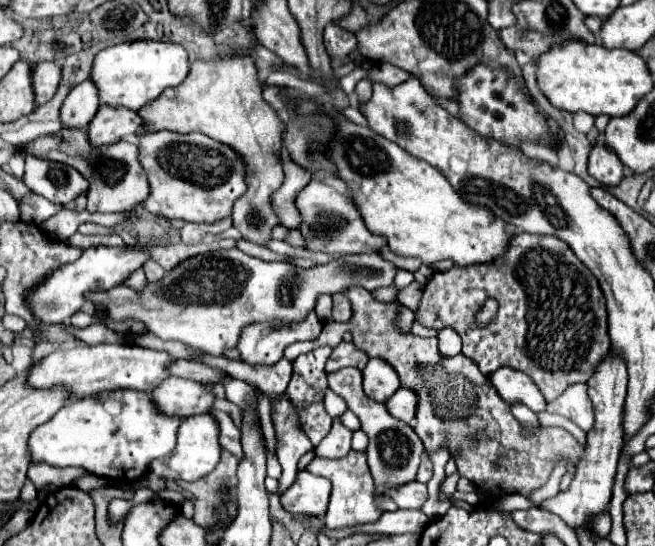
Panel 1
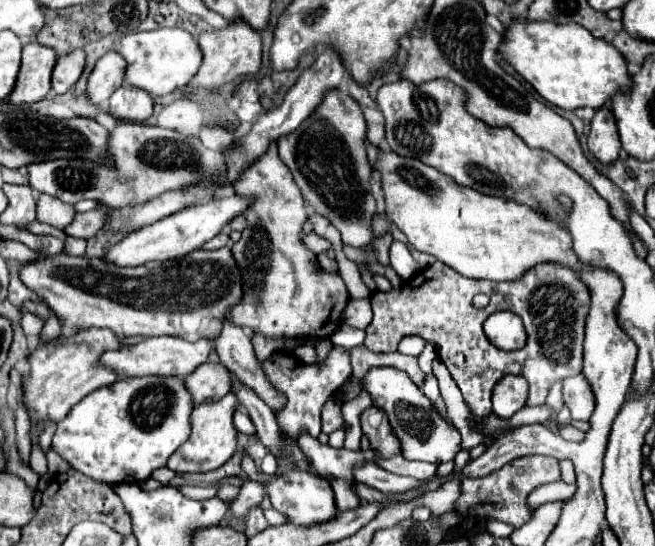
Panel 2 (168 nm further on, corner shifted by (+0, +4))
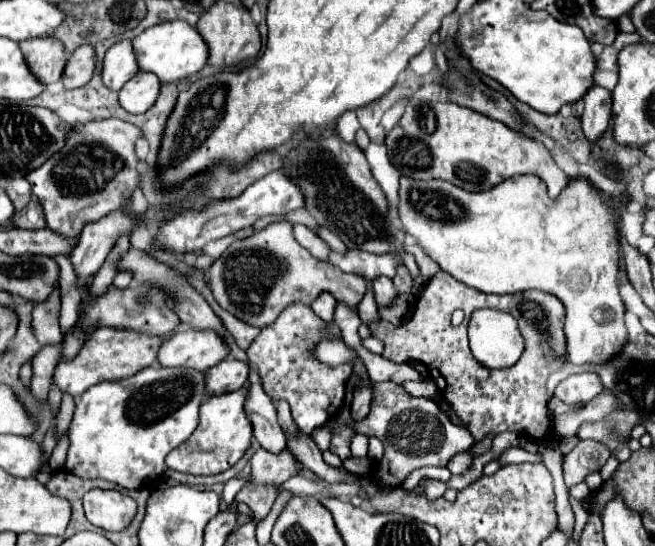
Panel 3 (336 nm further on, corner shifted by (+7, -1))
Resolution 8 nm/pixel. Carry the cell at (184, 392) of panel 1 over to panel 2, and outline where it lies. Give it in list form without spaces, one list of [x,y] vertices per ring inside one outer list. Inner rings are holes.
[[[206,362],[194,370],[194,374],[184,378],[186,388],[190,390],[194,404],[202,404],[206,400],[220,400],[232,390],[232,372],[220,362]]]

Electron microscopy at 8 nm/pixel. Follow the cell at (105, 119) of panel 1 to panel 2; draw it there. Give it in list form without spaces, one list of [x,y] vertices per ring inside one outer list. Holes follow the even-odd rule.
[[[120,86],[108,100],[110,114],[118,116],[120,120],[132,120],[132,122],[144,122],[152,116],[154,100],[146,90],[140,90],[136,86]]]

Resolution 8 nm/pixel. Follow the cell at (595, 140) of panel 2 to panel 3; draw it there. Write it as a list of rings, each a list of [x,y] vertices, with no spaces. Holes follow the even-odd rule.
[[[591,87],[587,91],[587,95],[583,97],[583,115],[581,115],[581,125],[583,125],[583,133],[587,137],[587,141],[597,141],[605,135],[607,127],[609,127],[609,119],[611,119],[611,93],[603,87]]]

